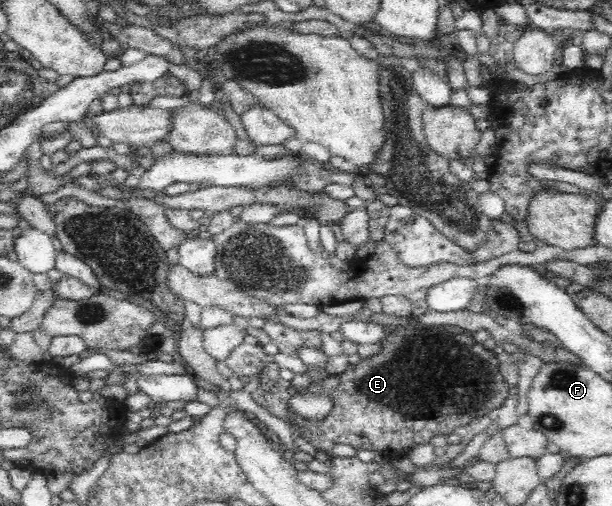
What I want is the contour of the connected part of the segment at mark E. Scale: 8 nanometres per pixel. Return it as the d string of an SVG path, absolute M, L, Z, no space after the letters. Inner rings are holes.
M447 325L436 328L422 328L410 330L414 326L398 326L389 328L381 343L379 352L371 357L362 359L358 364L350 364L348 368L337 375L329 375L316 382L311 382L303 389L291 389L293 393L308 394L308 392L321 391L332 398L334 406L326 418L316 421L302 419L293 414L288 407L286 390L268 388L268 370L262 368L259 376L258 388L251 394L252 398L262 405L272 415L283 420L285 414L292 416L293 422L301 432L301 436L317 451L332 453L338 444L349 445L352 450L374 450L390 460L405 457L408 452L420 444L430 443L437 434L450 434L453 430L464 428L472 418L480 418L491 414L500 408L508 396L509 385L500 374L499 360L496 352L486 349L479 344L472 334L458 327ZM426 366L436 366L430 374L426 374Z

